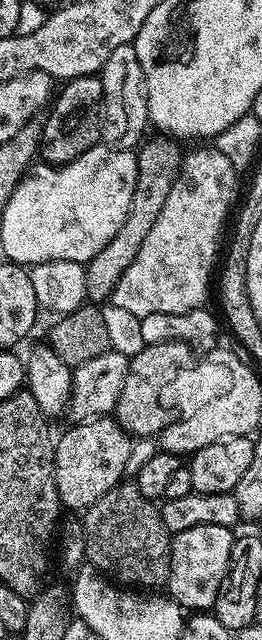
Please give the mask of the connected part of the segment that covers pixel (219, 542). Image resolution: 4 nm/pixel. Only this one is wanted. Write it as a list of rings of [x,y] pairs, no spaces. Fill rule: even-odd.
[[[193,526],[193,530],[181,530],[172,535],[166,591],[171,599],[179,603],[180,608],[184,610],[214,609],[217,590],[221,590],[221,582],[225,578],[227,567],[231,565],[231,547],[234,541],[232,529],[225,526]]]

